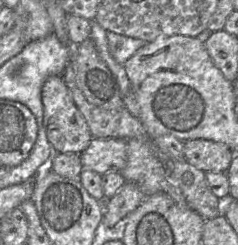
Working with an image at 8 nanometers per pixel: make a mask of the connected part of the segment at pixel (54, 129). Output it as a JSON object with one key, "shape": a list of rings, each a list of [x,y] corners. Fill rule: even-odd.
{"shape":[[[62,75],[49,76],[41,91],[43,104],[43,126],[49,143],[56,153],[80,154],[93,138],[89,127],[74,104]]]}

